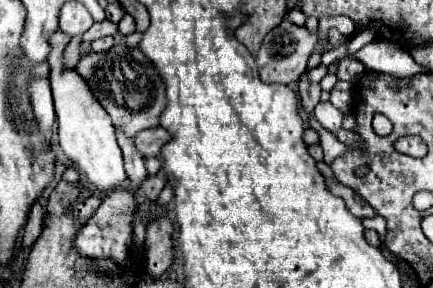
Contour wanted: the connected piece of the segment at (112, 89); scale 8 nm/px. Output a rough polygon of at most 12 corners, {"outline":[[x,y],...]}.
{"outline":[[114,44],[76,72],[124,136],[158,126],[164,84],[138,48]]}

